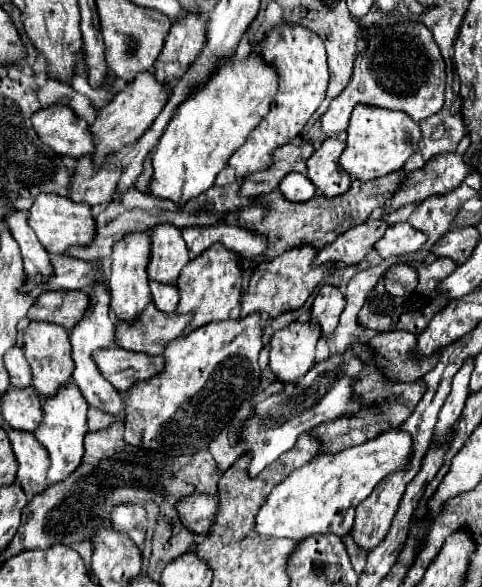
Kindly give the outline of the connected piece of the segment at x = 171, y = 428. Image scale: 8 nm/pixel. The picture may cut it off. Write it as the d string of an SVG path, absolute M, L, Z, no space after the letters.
M251 312L245 318L211 322L167 344L163 352L167 368L161 376L135 384L125 396L125 440L169 456L207 450L233 420L239 406L259 392L261 368L257 358L263 348L261 320L261 312Z

